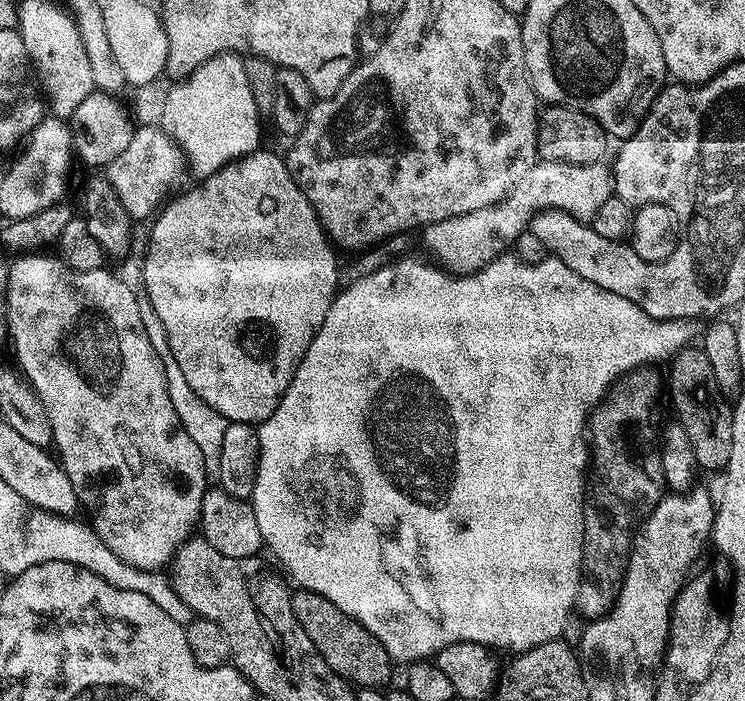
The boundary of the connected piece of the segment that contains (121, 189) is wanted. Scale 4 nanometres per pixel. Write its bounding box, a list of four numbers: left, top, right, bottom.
[106,123,173,221]

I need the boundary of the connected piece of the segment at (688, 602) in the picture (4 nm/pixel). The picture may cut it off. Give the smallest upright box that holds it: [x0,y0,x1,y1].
[663,576,728,684]

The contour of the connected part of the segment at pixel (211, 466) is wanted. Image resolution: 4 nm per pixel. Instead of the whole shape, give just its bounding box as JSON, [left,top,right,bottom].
[140,298,229,474]

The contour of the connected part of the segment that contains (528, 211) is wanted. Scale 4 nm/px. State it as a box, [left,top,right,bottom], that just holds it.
[424,160,614,278]

